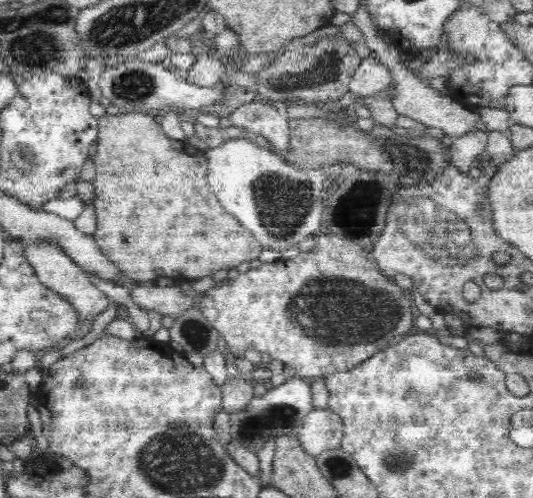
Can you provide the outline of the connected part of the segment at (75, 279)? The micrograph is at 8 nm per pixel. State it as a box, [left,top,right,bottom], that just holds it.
[24,242,112,322]

